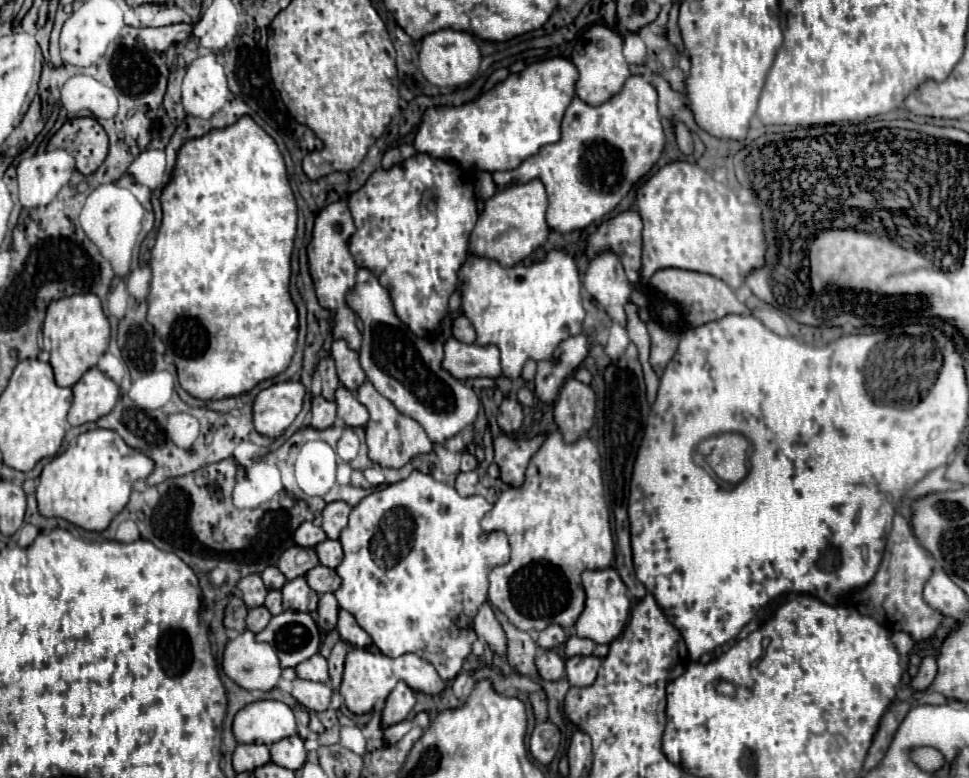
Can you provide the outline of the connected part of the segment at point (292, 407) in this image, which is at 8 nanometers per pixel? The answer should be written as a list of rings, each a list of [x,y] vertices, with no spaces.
[[[279,382],[261,390],[253,404],[255,430],[263,436],[279,436],[291,426],[303,406],[305,386],[301,382]]]

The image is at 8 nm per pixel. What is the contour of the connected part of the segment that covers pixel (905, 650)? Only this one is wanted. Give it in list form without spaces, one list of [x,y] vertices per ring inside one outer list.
[[[893,632],[891,634],[891,640],[897,648],[899,654],[909,654],[909,650],[913,648],[913,638],[909,634],[903,634],[903,632]]]

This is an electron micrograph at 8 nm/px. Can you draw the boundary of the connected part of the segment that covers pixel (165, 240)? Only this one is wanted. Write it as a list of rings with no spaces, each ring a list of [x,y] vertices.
[[[243,116],[235,124],[223,130],[211,130],[203,138],[187,140],[177,154],[177,166],[173,178],[161,194],[161,206],[163,206],[163,222],[157,232],[157,242],[151,250],[151,260],[149,260],[149,266],[153,270],[153,280],[147,296],[149,302],[147,320],[155,326],[155,332],[167,346],[167,354],[173,358],[177,366],[181,388],[201,400],[219,400],[219,398],[239,396],[243,392],[249,392],[259,382],[285,372],[287,366],[291,364],[297,346],[297,308],[289,294],[291,252],[297,232],[297,204],[289,186],[285,160],[275,140],[251,116]]]

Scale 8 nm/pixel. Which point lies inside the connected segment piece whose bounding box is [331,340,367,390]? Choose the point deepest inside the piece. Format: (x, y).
(346, 359)

